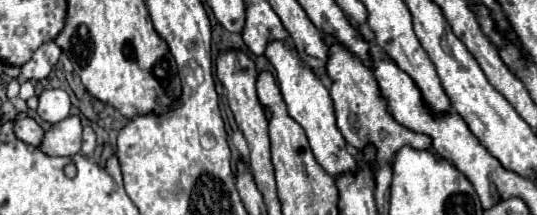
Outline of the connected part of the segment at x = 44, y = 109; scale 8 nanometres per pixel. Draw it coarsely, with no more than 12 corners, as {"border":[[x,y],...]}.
{"border":[[45,90],[37,114],[51,124],[71,114],[65,90]]}

